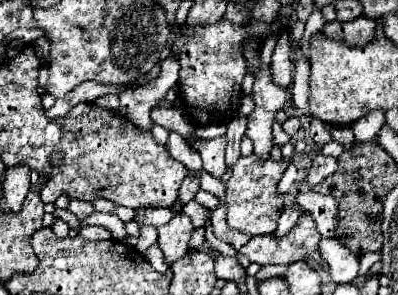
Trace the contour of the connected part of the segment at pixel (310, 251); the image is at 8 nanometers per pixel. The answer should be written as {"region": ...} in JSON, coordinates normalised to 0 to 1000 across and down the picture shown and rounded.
{"region":[[[756,725],[751,759],[731,780],[731,793],[711,800],[711,814],[691,814],[691,800],[641,800],[631,807],[601,854],[616,861],[631,888],[656,902],[666,895],[731,895],[746,881],[802,888],[812,895],[812,868],[796,847],[807,800],[791,773],[791,746],[781,725]]]}

